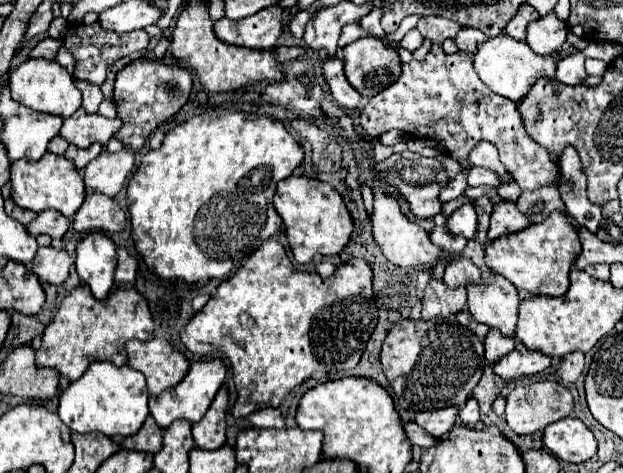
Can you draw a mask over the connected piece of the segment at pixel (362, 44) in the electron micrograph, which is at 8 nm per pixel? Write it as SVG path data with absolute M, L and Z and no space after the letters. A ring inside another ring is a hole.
M363 37L343 47L347 81L363 95L375 97L401 77L399 53L377 37Z

